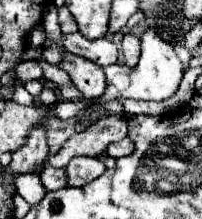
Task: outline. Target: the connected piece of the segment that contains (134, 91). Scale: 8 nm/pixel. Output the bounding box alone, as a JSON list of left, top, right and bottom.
[102,29,182,101]

